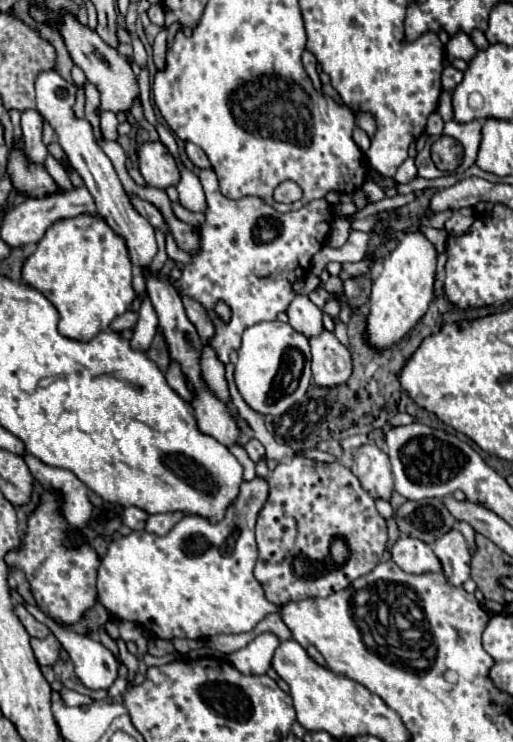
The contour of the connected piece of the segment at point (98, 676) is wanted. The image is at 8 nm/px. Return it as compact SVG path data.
M41 616L49 630L55 634L55 638L61 642L65 652L69 654L77 678L83 682L89 690L107 690L119 676L119 660L115 654L103 646L97 638L91 638L89 634L77 634L73 630L67 630L53 620Z

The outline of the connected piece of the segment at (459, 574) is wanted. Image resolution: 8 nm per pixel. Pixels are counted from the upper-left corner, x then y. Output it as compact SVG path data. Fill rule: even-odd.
M451 528L447 534L435 540L433 550L441 560L449 584L461 586L469 578L469 562L471 562L471 552L463 534L457 528Z

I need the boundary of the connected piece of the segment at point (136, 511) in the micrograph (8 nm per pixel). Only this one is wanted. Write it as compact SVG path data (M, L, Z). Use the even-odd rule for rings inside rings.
M129 506L123 510L123 524L127 524L131 530L143 530L147 518L149 518L149 514L141 508Z

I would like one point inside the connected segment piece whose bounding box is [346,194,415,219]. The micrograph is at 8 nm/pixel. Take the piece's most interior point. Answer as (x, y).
(400, 200)

